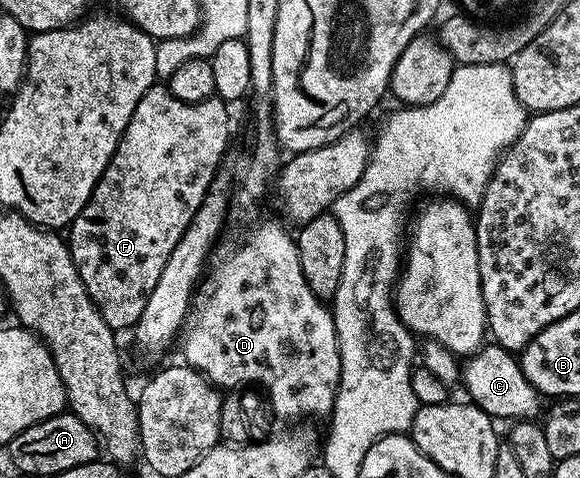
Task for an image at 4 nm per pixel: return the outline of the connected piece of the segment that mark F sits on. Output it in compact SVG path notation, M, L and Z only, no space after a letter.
M155 85L149 87L144 93L144 97L140 97L128 125L124 129L122 140L118 142L116 153L110 164L104 169L102 180L94 186L92 197L84 205L82 212L75 217L74 222L70 224L68 228L70 256L77 263L78 274L82 276L92 301L98 307L98 311L109 327L115 329L121 329L121 327L133 328L135 321L140 317L140 313L144 313L144 305L148 305L148 297L152 297L152 289L156 289L156 281L160 278L160 272L164 269L164 261L168 261L172 249L176 249L176 241L180 241L184 229L188 229L196 209L200 209L200 205L212 185L214 176L223 166L222 158L225 157L226 146L230 143L230 115L226 112L226 107L227 104L217 97L211 97L199 103L185 103L170 92L169 86Z

